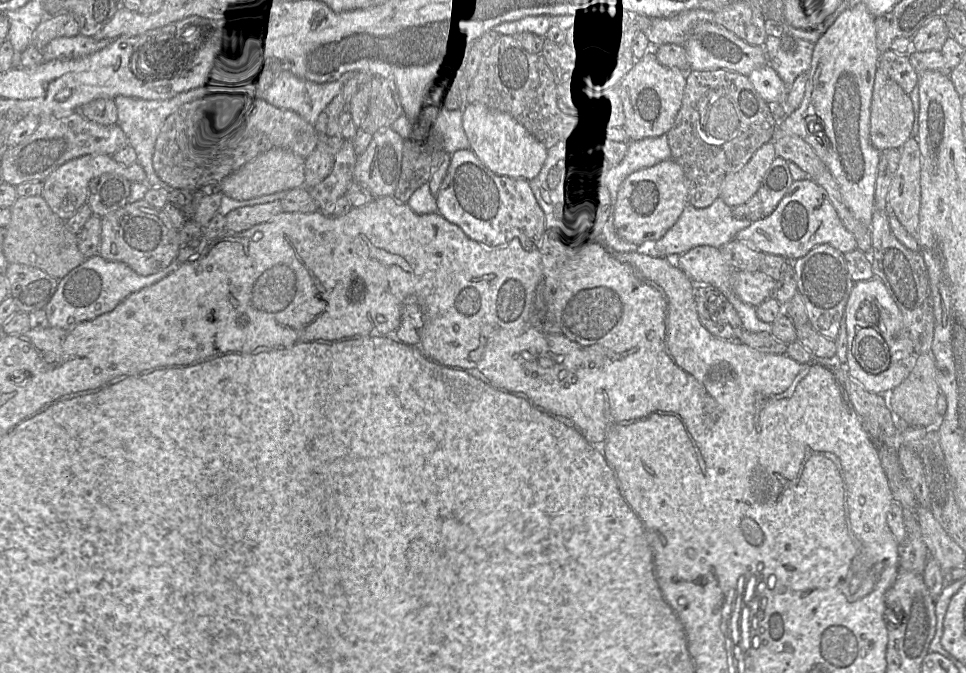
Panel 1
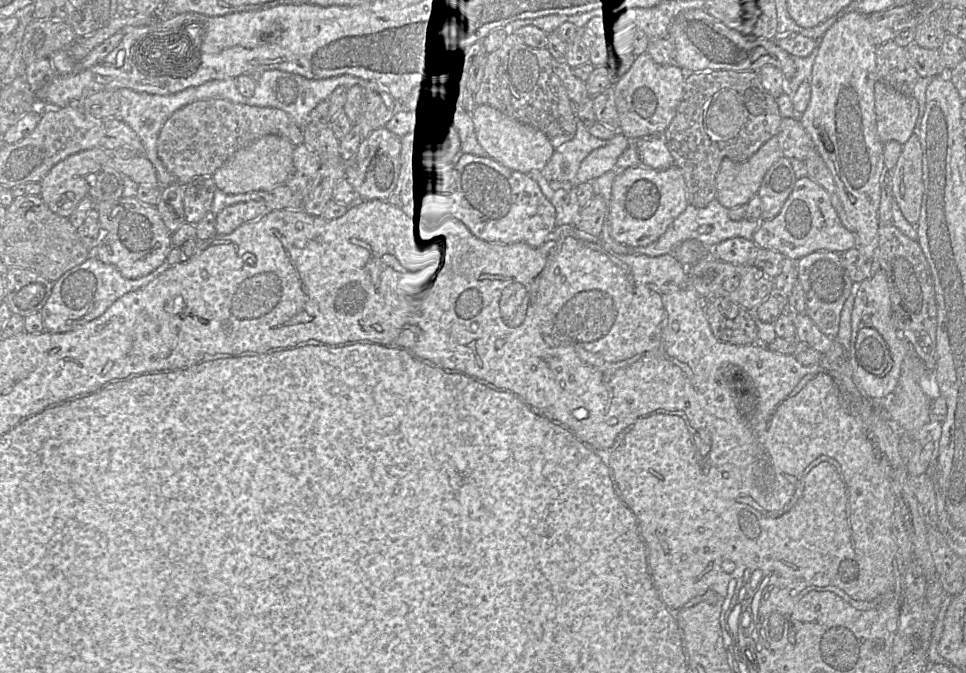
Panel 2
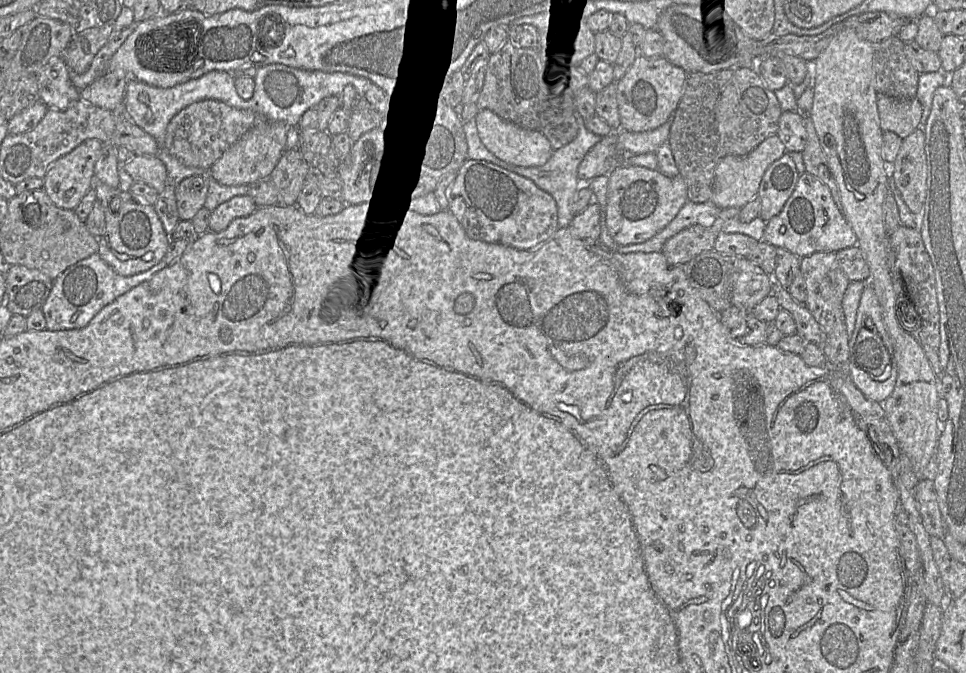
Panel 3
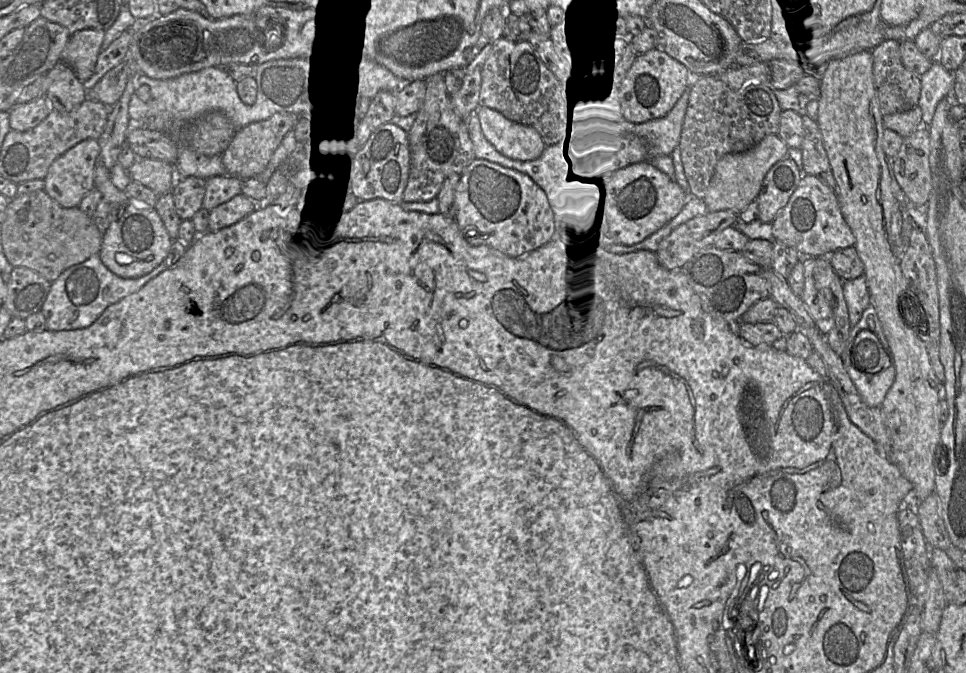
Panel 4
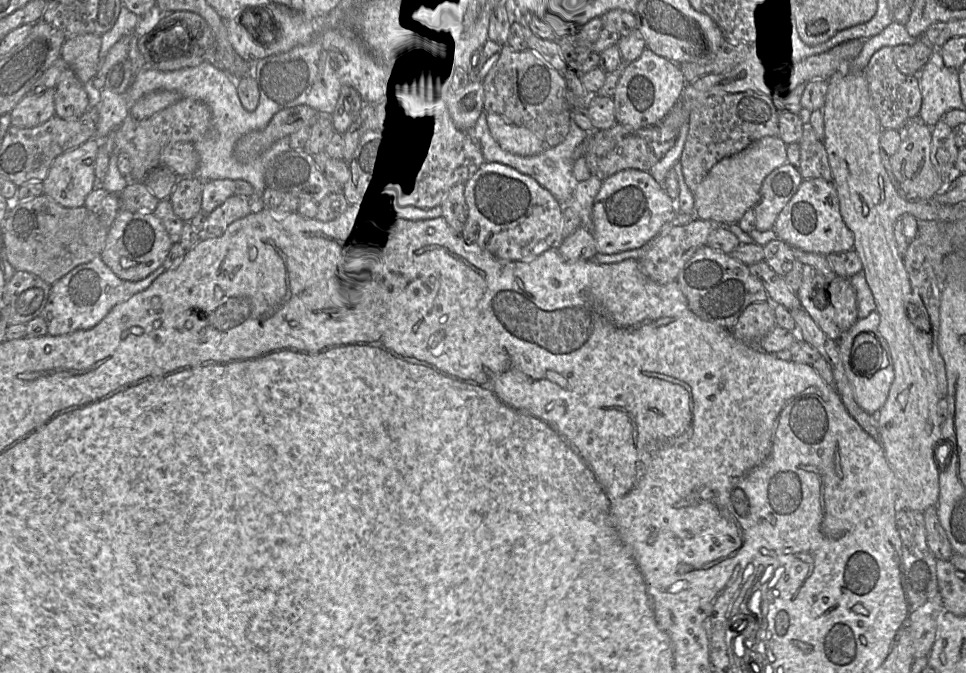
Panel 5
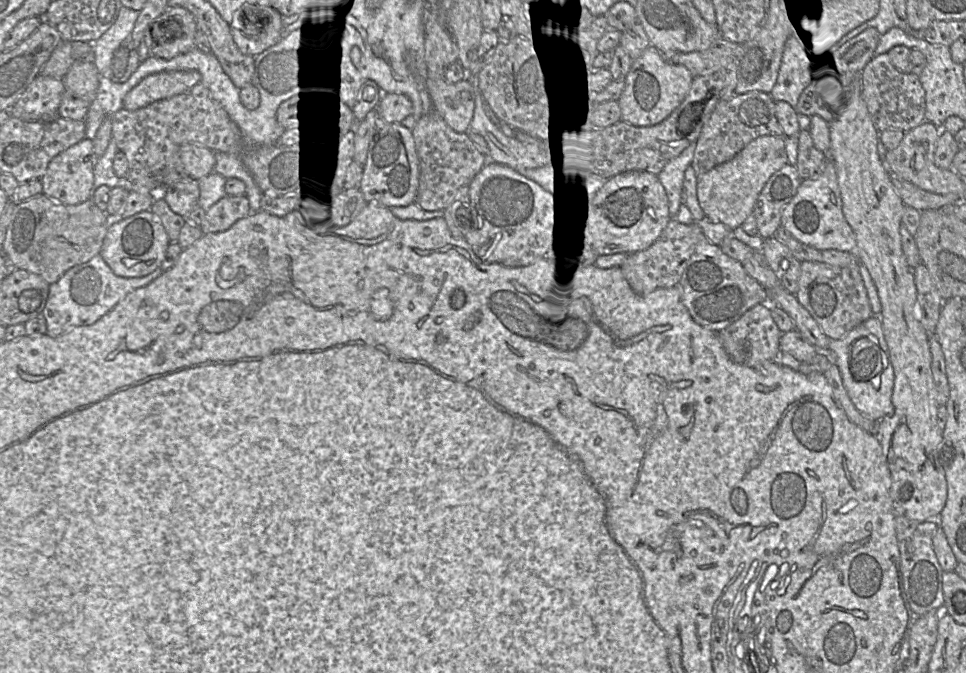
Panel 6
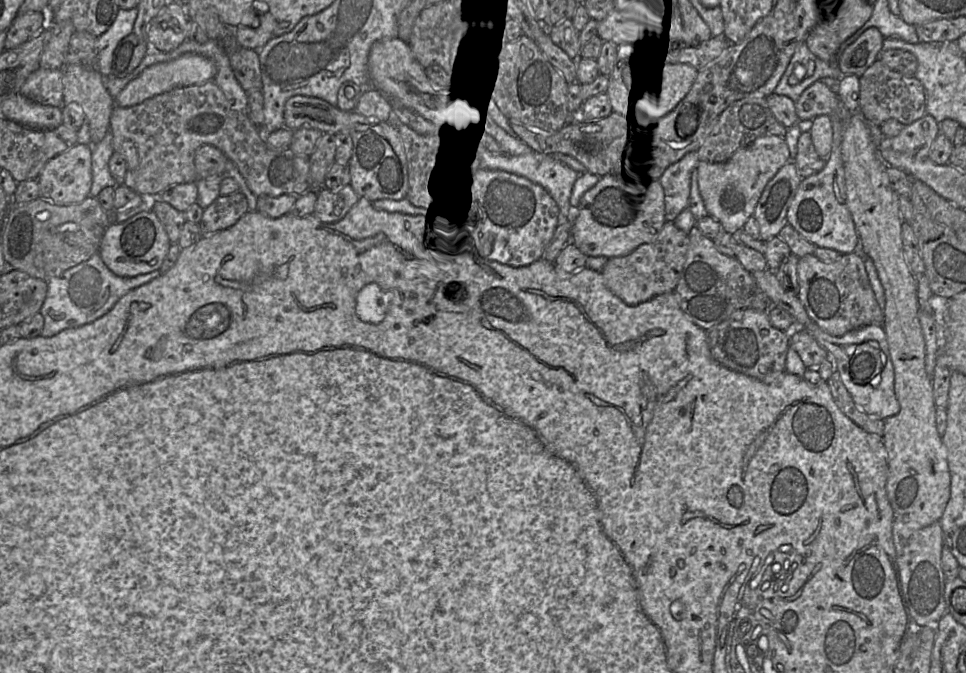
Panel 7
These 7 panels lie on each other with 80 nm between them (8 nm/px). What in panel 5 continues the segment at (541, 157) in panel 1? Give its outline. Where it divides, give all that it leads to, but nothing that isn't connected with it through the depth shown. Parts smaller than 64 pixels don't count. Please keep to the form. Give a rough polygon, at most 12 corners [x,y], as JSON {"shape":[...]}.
{"shape":[[493,112],[486,118],[503,150],[534,156],[546,148],[529,129]]}

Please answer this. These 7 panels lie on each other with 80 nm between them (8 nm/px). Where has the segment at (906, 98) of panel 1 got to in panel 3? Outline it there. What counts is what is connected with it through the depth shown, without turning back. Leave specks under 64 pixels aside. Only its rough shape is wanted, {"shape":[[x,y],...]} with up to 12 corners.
{"shape":[[878,93],[882,131],[902,141],[919,127],[916,98]]}

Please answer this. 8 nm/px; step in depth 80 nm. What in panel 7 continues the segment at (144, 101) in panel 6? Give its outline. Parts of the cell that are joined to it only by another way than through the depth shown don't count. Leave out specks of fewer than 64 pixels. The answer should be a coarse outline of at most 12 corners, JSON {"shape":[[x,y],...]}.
{"shape":[[186,53],[144,69],[115,106],[134,106],[213,79],[209,58]]}

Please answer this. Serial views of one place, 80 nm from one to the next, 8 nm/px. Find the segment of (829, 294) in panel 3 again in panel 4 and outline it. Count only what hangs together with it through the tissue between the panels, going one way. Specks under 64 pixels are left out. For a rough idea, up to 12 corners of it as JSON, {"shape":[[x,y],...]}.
{"shape":[[803,257],[801,300],[816,328],[834,327],[831,306],[814,280],[815,257]]}

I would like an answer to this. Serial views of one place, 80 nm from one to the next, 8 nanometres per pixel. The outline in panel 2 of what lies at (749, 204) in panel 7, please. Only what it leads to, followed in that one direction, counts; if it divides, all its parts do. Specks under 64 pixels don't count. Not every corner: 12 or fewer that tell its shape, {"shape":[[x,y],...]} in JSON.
{"shape":[[775,135],[745,162],[724,158],[716,200],[746,205],[782,156]]}

